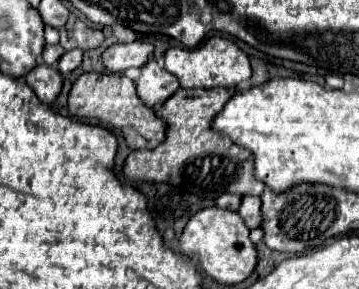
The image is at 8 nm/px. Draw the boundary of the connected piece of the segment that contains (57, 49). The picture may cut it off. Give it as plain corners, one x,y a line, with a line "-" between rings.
47,45
45,47
45,51
43,51
43,63
47,63
47,65
57,65
57,61
59,61
59,57
65,53
65,49
61,47
61,45

